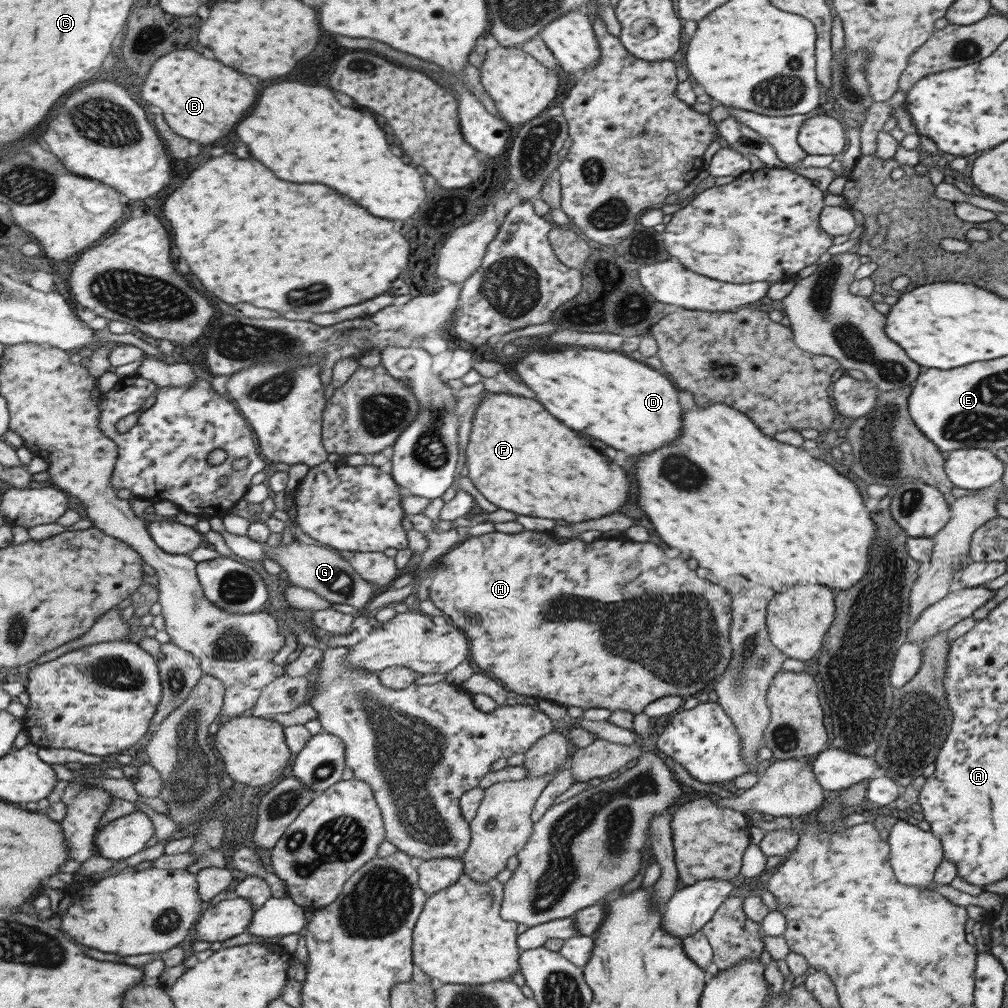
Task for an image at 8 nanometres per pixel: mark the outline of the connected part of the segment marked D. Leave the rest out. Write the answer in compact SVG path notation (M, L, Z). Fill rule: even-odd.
M584 347L526 350L526 354L515 361L515 374L521 384L535 392L538 404L562 425L579 434L589 434L629 456L653 452L681 434L684 410L677 401L678 390L671 380L621 352Z

